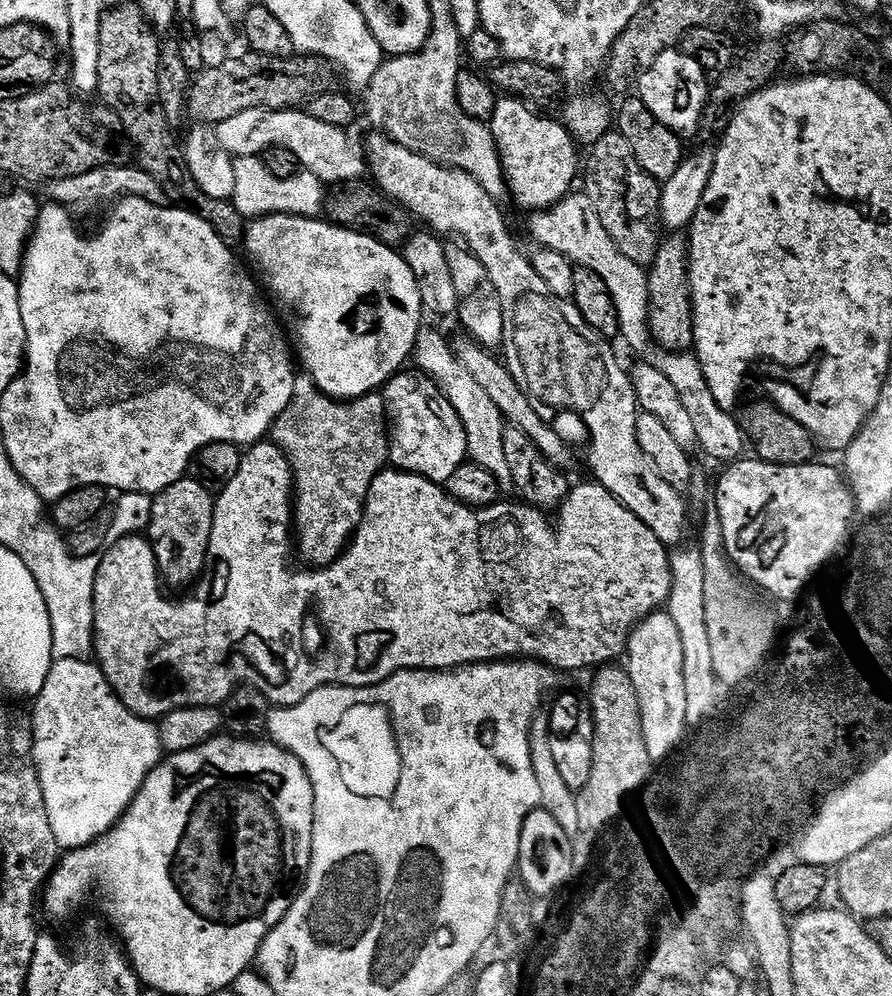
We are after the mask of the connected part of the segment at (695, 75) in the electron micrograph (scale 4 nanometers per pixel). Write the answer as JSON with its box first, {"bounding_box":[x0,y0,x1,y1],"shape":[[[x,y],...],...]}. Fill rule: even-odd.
{"bounding_box":[638,48,710,134],"shape":[[[667,48],[658,58],[654,58],[654,66],[646,70],[638,81],[640,101],[670,130],[678,134],[696,132],[700,127],[700,119],[704,116],[704,107],[708,101],[710,87],[709,73],[704,71],[699,60],[690,57],[683,50]]]}

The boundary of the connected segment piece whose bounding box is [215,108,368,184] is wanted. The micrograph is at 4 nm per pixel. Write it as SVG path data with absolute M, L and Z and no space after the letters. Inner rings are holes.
M252 109L227 118L215 125L222 146L234 158L237 156L263 157L268 148L294 150L300 167L314 174L325 184L348 183L367 173L365 141L342 127L332 126L309 115L307 111L288 109Z

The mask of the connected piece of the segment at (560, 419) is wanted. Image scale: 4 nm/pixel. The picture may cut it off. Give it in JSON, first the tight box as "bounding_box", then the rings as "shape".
{"bounding_box":[452,336,589,462],"shape":[[[462,336],[457,341],[454,340],[452,349],[466,367],[466,370],[481,383],[482,390],[485,390],[486,394],[493,399],[494,404],[498,406],[504,418],[513,427],[523,430],[550,460],[561,462],[560,460],[565,458],[568,452],[566,440],[569,440],[572,444],[582,443],[581,445],[583,445],[589,439],[588,428],[584,425],[583,418],[574,412],[559,413],[555,417],[557,419],[556,428],[546,424],[538,412],[540,410],[535,406],[531,397],[520,387],[520,383],[511,372],[511,369],[505,363],[503,365],[498,362],[493,357],[495,355],[489,349],[479,345],[471,337]]]}

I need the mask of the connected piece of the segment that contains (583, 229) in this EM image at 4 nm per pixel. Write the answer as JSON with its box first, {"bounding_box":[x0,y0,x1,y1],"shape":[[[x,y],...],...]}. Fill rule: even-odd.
{"bounding_box":[528,190,746,461],"shape":[[[576,190],[561,198],[557,204],[533,211],[531,216],[528,228],[541,249],[557,251],[573,265],[594,270],[594,274],[598,274],[598,278],[606,282],[610,298],[614,298],[614,306],[618,310],[622,340],[634,351],[645,352],[648,355],[645,356],[647,363],[662,370],[662,374],[666,374],[666,378],[674,382],[686,410],[690,410],[690,418],[694,418],[699,447],[704,447],[716,460],[735,461],[743,453],[740,451],[746,448],[739,423],[733,417],[731,420],[728,417],[731,415],[720,408],[718,402],[714,402],[714,394],[710,394],[710,386],[695,355],[692,357],[688,356],[692,354],[665,350],[654,343],[648,327],[648,273],[641,265],[630,262],[630,258],[626,258],[626,254],[618,250],[610,234],[606,234],[606,226],[602,226],[602,218],[598,218],[598,210],[592,199],[583,191]]]}

